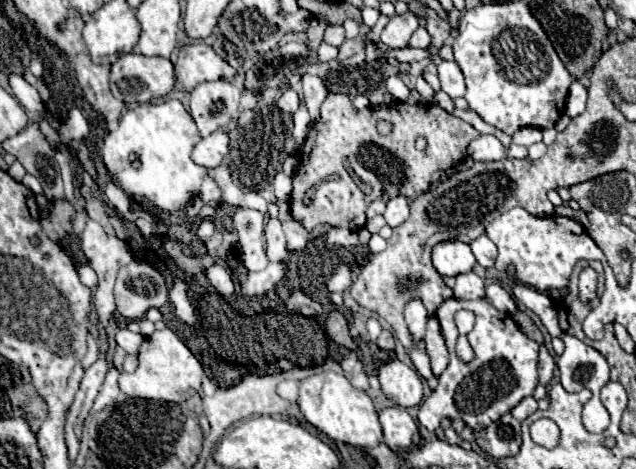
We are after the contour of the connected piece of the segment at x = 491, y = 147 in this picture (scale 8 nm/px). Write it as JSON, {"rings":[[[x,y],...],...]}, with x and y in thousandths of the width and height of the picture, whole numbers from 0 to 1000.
{"rings":[[[761,286],[748,299],[739,303],[739,320],[736,320],[739,337],[745,341],[789,341],[796,337],[796,316],[789,311],[789,303],[777,290],[777,286]]]}

